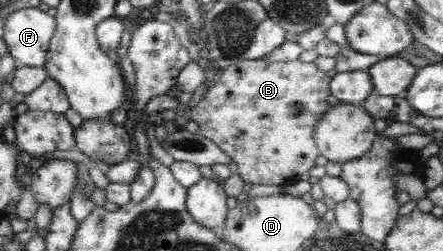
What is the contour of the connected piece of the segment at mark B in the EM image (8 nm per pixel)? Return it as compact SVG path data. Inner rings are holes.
M263 58L237 60L219 70L216 82L207 88L195 106L185 110L179 118L181 122L196 122L197 132L216 144L236 164L237 175L243 182L284 186L296 181L300 174L311 172L315 166L314 160L319 152L312 138L313 126L330 106L326 102L330 79L313 63L298 59L282 62Z

